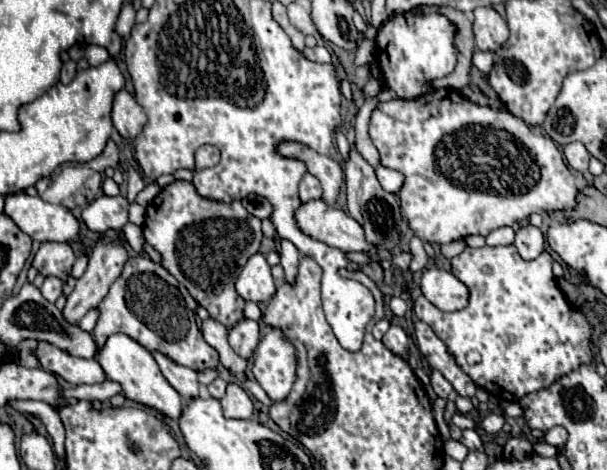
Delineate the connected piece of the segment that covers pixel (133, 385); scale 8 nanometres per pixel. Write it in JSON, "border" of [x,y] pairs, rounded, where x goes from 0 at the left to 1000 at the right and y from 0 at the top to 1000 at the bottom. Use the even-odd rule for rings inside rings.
{"border":[[[189,713],[189,717],[180,717],[173,726],[173,734],[160,747],[160,772],[170,781],[173,798],[180,811],[193,811],[199,815],[203,832],[206,832],[206,845],[216,849],[216,853],[226,853],[226,857],[236,857],[242,866],[252,866],[259,874],[265,874],[269,883],[282,887],[282,891],[295,891],[298,883],[298,870],[301,870],[301,857],[298,857],[298,845],[295,836],[272,811],[272,802],[265,798],[252,755],[236,738],[229,734],[226,726],[219,726],[216,717],[209,713]]]}

